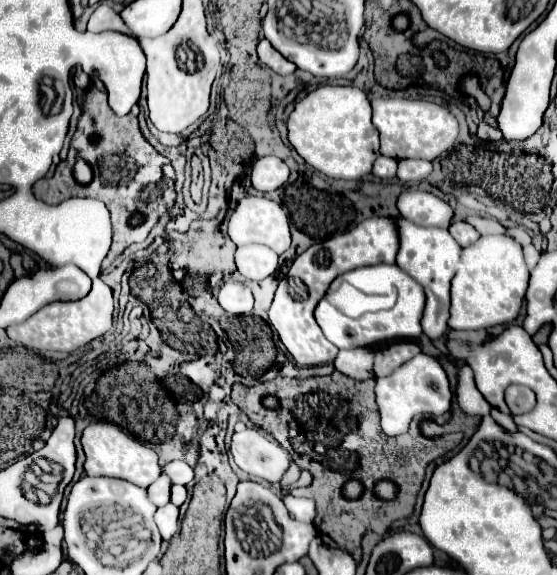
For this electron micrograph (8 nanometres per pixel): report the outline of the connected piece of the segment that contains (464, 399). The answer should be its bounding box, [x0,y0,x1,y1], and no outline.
[457,367,491,415]

